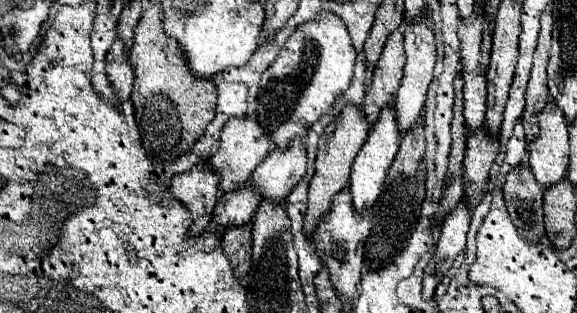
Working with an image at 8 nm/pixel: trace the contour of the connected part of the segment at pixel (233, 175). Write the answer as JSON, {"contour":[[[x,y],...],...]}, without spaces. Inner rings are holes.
{"contour":[[[241,115],[241,117],[231,117],[223,131],[221,131],[221,145],[219,151],[211,157],[211,165],[215,171],[221,175],[221,191],[233,191],[237,187],[243,187],[255,167],[267,157],[271,151],[271,143],[267,133],[263,133],[263,127],[259,125],[259,119],[253,115]]]}

